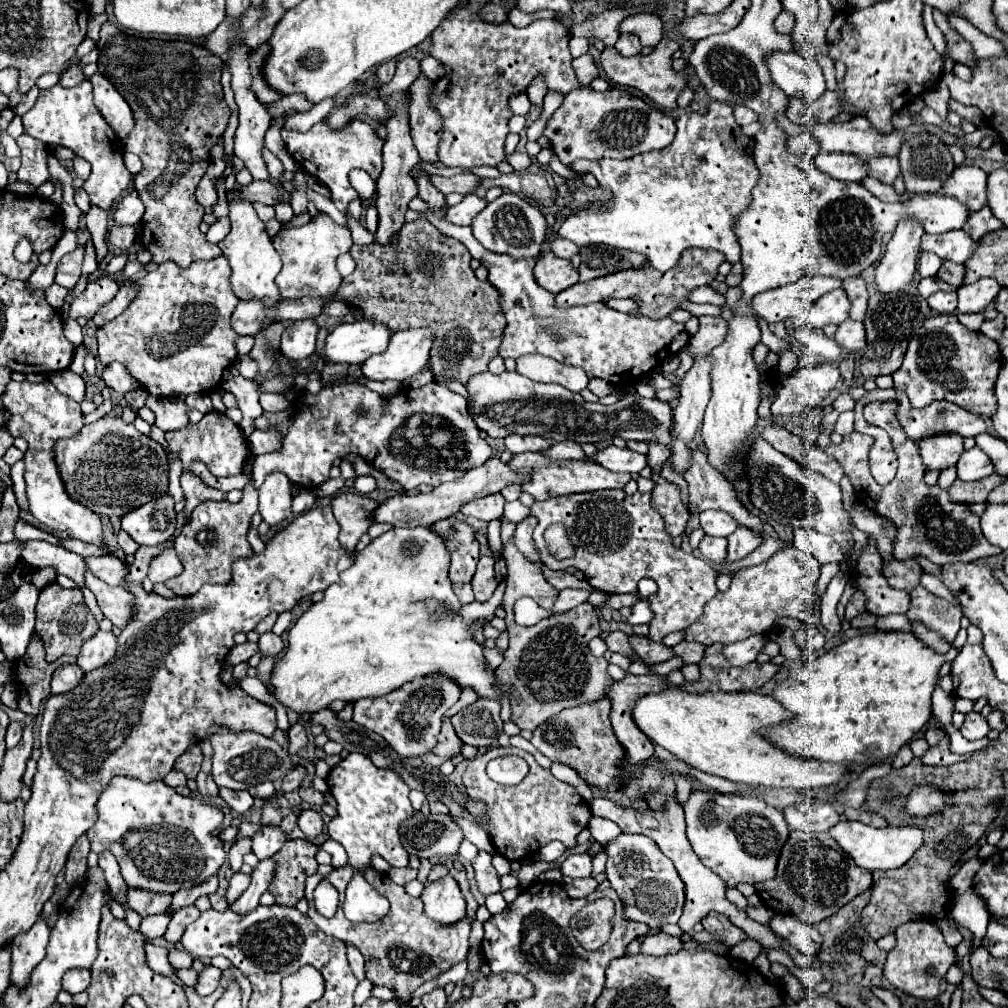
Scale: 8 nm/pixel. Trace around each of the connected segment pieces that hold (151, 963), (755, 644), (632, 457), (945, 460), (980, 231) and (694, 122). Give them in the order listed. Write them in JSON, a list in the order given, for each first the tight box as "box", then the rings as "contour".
[{"box":[145,944,183,986],"contour":[[[145,944],[145,952],[147,952],[147,966],[157,972],[157,974],[163,974],[163,976],[171,976],[175,980],[175,984],[183,986],[183,982],[173,976],[173,970],[171,970],[171,964],[167,962],[167,956],[165,956],[165,950],[161,946],[153,946],[153,944]]]},{"box":[721,636,769,666],"contour":[[[751,636],[747,640],[723,646],[721,654],[729,660],[729,664],[733,664],[733,666],[745,666],[745,664],[749,664],[749,662],[753,662],[757,658],[759,650],[765,646],[767,640],[769,640],[767,636]]]},{"box":[583,446,647,472],"contour":[[[605,446],[597,450],[593,456],[583,456],[583,460],[591,460],[611,472],[641,472],[647,466],[647,458],[639,452],[633,452],[629,448],[617,448],[617,446]]]},{"box":[919,432,963,470],"contour":[[[943,432],[935,436],[927,436],[919,440],[919,450],[923,462],[929,470],[933,468],[947,468],[957,464],[959,456],[963,454],[963,436],[957,432]]]},{"box":[963,206,1003,242],"contour":[[[983,206],[983,208],[977,210],[977,212],[971,212],[969,218],[967,218],[967,222],[963,224],[963,230],[965,230],[975,242],[981,240],[987,232],[995,232],[995,230],[999,230],[999,228],[1003,228],[1003,224],[993,216],[993,212],[989,210],[989,206]]]},{"box":[559,102,759,270],"contour":[[[709,102],[707,114],[687,112],[677,118],[675,140],[661,150],[637,154],[627,160],[579,159],[571,166],[577,174],[591,173],[601,178],[605,188],[611,188],[611,210],[609,212],[581,212],[579,216],[567,218],[559,228],[559,234],[577,246],[607,244],[615,248],[627,248],[643,254],[657,270],[669,270],[687,248],[713,248],[727,256],[731,264],[739,262],[739,242],[733,232],[735,220],[749,208],[751,190],[757,186],[759,170],[753,160],[753,138],[743,134],[741,126],[735,124],[733,108],[725,102]]]}]

